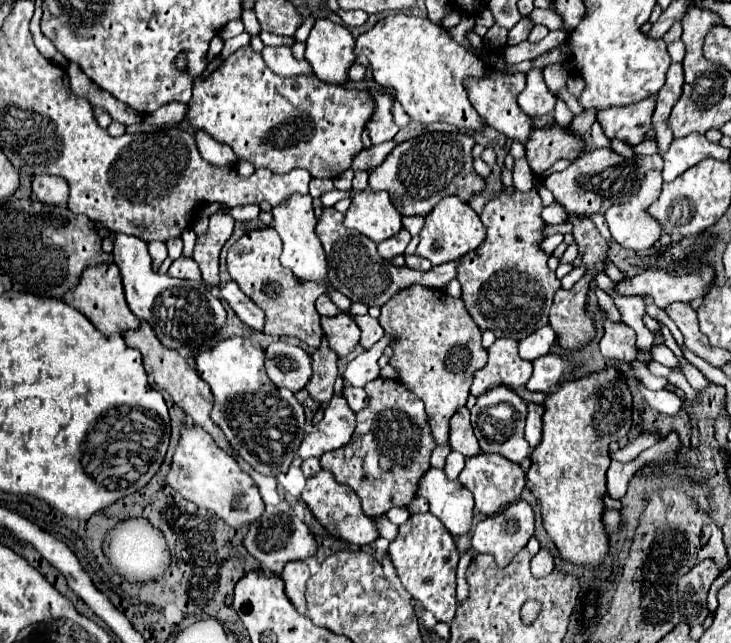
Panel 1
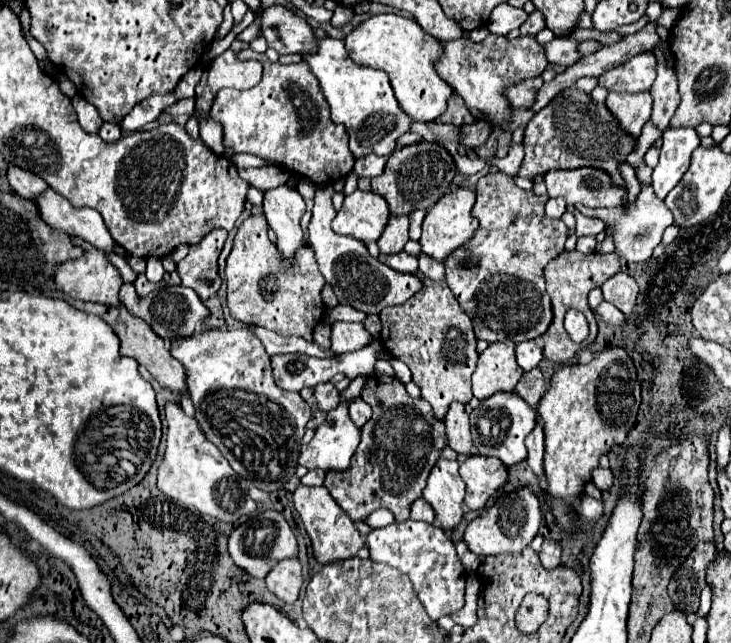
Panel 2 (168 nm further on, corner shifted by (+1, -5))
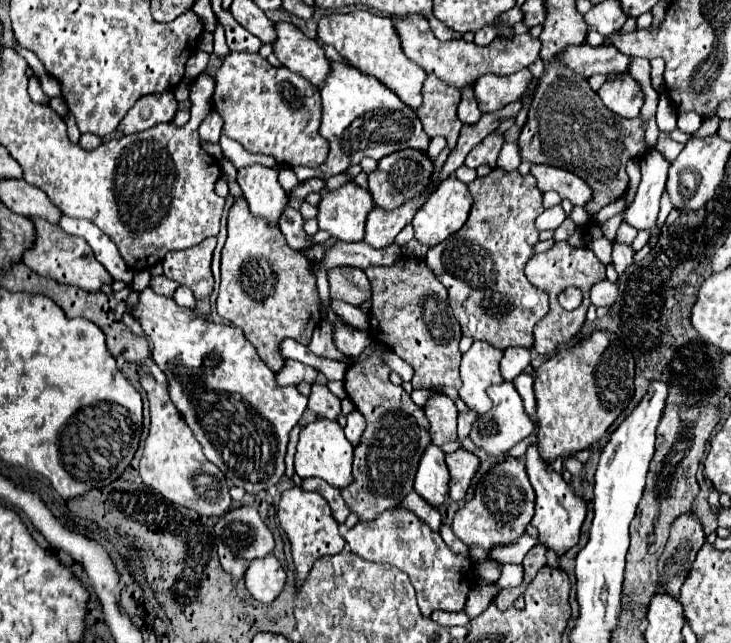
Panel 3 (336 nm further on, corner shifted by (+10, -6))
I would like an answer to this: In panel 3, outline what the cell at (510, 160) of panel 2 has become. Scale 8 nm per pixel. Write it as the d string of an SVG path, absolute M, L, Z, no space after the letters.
M505 142L501 152L499 152L499 158L497 158L497 166L511 172L511 170L517 170L521 164L519 160L519 148L515 142Z

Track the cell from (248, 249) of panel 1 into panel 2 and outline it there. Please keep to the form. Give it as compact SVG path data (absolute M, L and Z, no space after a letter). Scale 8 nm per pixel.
M250 215L238 227L232 253L226 261L226 279L230 315L250 327L264 327L278 335L300 335L310 341L314 327L326 317L326 305L320 295L324 277L318 271L312 249L300 249L294 265L286 265L276 245L268 239L264 215Z

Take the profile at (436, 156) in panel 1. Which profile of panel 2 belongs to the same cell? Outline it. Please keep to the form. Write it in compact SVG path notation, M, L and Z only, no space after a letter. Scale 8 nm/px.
M416 143L396 149L388 157L382 175L372 179L372 191L382 195L390 207L390 215L410 215L416 209L432 207L442 195L450 191L450 183L456 175L456 165L450 153L436 143Z

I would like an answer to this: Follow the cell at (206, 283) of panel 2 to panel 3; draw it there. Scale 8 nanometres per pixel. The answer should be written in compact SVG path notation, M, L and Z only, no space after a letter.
M207 238L201 246L189 250L177 250L163 258L163 270L169 280L175 280L181 286L193 290L193 296L205 298L213 292L213 274L211 274L211 256L215 250L217 238Z

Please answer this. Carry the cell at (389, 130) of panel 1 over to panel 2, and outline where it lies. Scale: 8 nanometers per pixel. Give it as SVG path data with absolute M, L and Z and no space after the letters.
M318 39L318 53L306 55L304 61L310 65L312 73L318 77L320 87L330 103L330 113L334 123L342 123L348 131L348 147L352 157L360 159L368 153L388 157L396 149L400 135L408 133L412 127L410 117L402 113L386 73L376 69L356 65L352 59L346 59L348 53L340 39Z

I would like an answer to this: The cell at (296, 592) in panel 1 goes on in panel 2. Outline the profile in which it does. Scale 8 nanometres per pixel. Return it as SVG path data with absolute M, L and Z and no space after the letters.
M284 559L266 575L266 589L284 603L294 603L302 587L302 565L298 559Z

